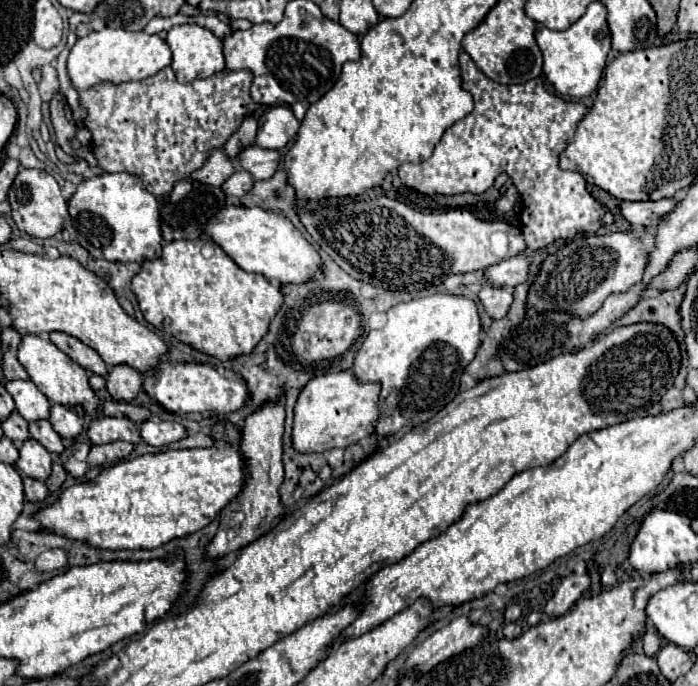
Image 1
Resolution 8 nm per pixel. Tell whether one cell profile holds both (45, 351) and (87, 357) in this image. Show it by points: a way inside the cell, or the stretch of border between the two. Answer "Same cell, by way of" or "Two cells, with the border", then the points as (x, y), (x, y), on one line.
Two cells, with the border (48, 338), (60, 351), (66, 353), (74, 363), (78, 363), (89, 374)

